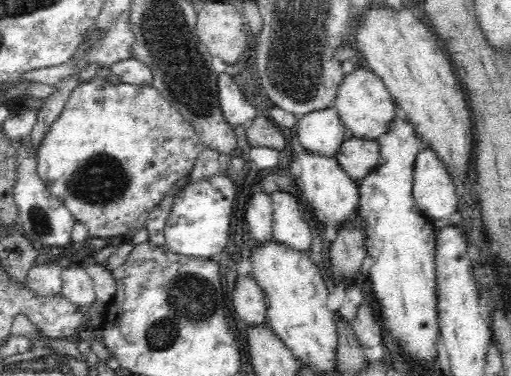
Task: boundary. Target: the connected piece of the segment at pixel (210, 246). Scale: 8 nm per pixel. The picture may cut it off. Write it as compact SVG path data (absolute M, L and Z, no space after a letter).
M212 176L191 184L172 204L164 228L166 246L175 254L197 259L220 254L229 240L229 220L235 192L237 188L227 176Z

